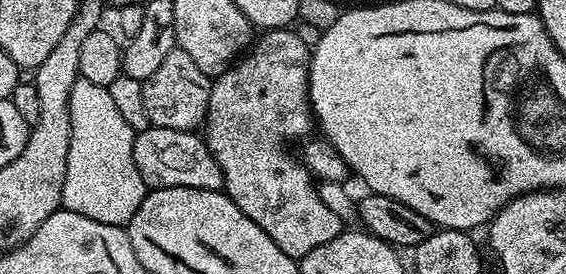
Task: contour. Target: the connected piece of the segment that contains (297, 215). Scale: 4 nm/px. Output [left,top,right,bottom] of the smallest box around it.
[205,27,345,258]

